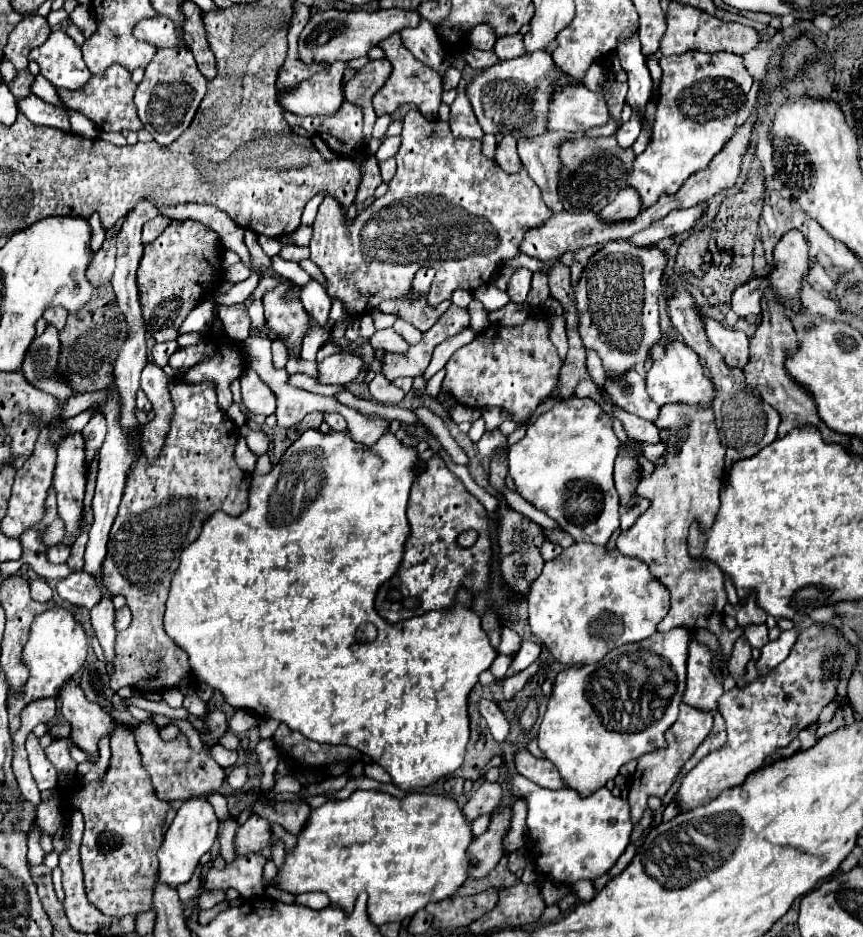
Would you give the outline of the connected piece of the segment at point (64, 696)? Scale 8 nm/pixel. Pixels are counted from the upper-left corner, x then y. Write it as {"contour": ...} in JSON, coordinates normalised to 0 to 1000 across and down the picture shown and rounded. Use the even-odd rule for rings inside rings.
{"contour":[[[82,724],[73,728],[66,745],[71,747],[71,760],[75,768],[82,773],[82,788],[87,796],[112,809],[112,792],[117,785],[131,779],[133,771],[110,749],[101,747],[96,734]]]}

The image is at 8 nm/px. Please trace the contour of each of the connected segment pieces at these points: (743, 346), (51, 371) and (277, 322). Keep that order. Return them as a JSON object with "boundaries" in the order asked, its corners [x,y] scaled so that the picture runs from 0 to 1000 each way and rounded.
{"boundaries":[[[[812,337],[817,346],[817,354],[824,363],[824,367],[835,376],[838,384],[847,393],[861,393],[868,386],[868,361],[863,354],[842,352],[833,344]]],[[[54,348],[48,359],[41,359],[29,382],[24,397],[31,403],[34,410],[43,412],[52,420],[59,420],[68,429],[80,427],[85,420],[85,414],[80,412],[78,403],[66,397],[71,378],[71,365],[68,354],[61,348]]],[[[323,301],[319,309],[309,312],[305,316],[307,327],[307,342],[309,350],[316,352],[323,363],[333,369],[335,380],[349,382],[349,367],[358,352],[358,335],[353,335],[353,329],[349,327],[349,320],[328,320],[330,312],[335,309],[333,301]]]]}

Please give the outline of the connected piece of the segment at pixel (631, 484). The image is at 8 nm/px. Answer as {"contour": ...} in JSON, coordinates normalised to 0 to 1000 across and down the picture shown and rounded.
{"contour":[[[729,467],[729,472],[731,474],[720,474],[720,480],[713,491],[713,521],[717,525],[717,536],[722,542],[731,542],[736,538],[736,523],[743,514],[743,472],[733,467]]]}

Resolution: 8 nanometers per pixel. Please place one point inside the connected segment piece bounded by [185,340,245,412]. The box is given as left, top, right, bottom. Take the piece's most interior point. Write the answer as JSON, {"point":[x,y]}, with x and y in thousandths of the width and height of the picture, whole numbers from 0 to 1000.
{"point":[262,390]}

